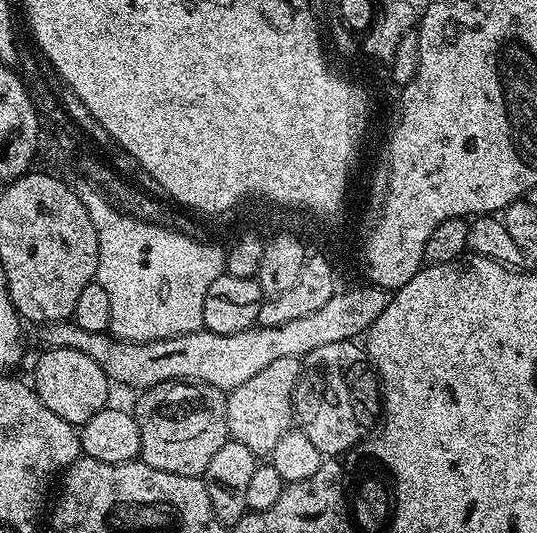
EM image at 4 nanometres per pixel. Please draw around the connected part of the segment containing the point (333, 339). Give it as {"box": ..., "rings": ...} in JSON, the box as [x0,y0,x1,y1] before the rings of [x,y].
{"box":[39,284,390,392],"rings":[[[364,284],[361,290],[344,290],[333,294],[318,312],[310,316],[298,316],[290,324],[281,326],[258,326],[251,330],[219,334],[209,330],[195,330],[189,334],[176,334],[172,338],[154,338],[150,342],[130,342],[111,333],[82,332],[71,320],[50,322],[39,327],[41,347],[74,348],[82,352],[106,372],[109,383],[121,382],[124,386],[147,388],[163,382],[205,382],[225,392],[246,384],[250,376],[262,372],[266,364],[282,360],[282,356],[300,358],[322,344],[350,342],[360,337],[368,327],[382,316],[390,297],[389,291],[379,286]]]}

